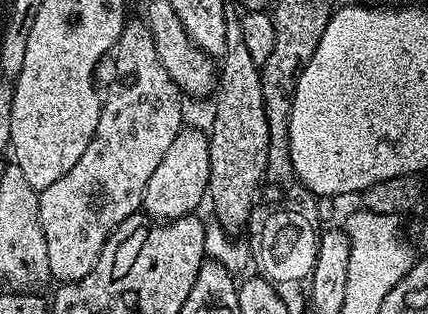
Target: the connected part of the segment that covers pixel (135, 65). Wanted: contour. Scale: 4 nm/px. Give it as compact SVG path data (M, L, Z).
M130 20L130 30L126 30L126 38L122 38L122 46L118 46L118 78L120 81L114 82L110 102L102 107L96 132L88 148L84 148L80 160L76 160L66 175L60 176L56 184L45 187L38 196L44 244L48 244L48 268L51 279L58 284L79 282L92 272L110 233L128 216L142 210L142 197L144 188L148 188L148 179L152 172L156 172L160 160L164 160L164 152L168 152L172 140L176 140L184 128L183 95L172 76L164 72L164 64L160 64L160 56L156 56L156 44L150 29L141 21Z

